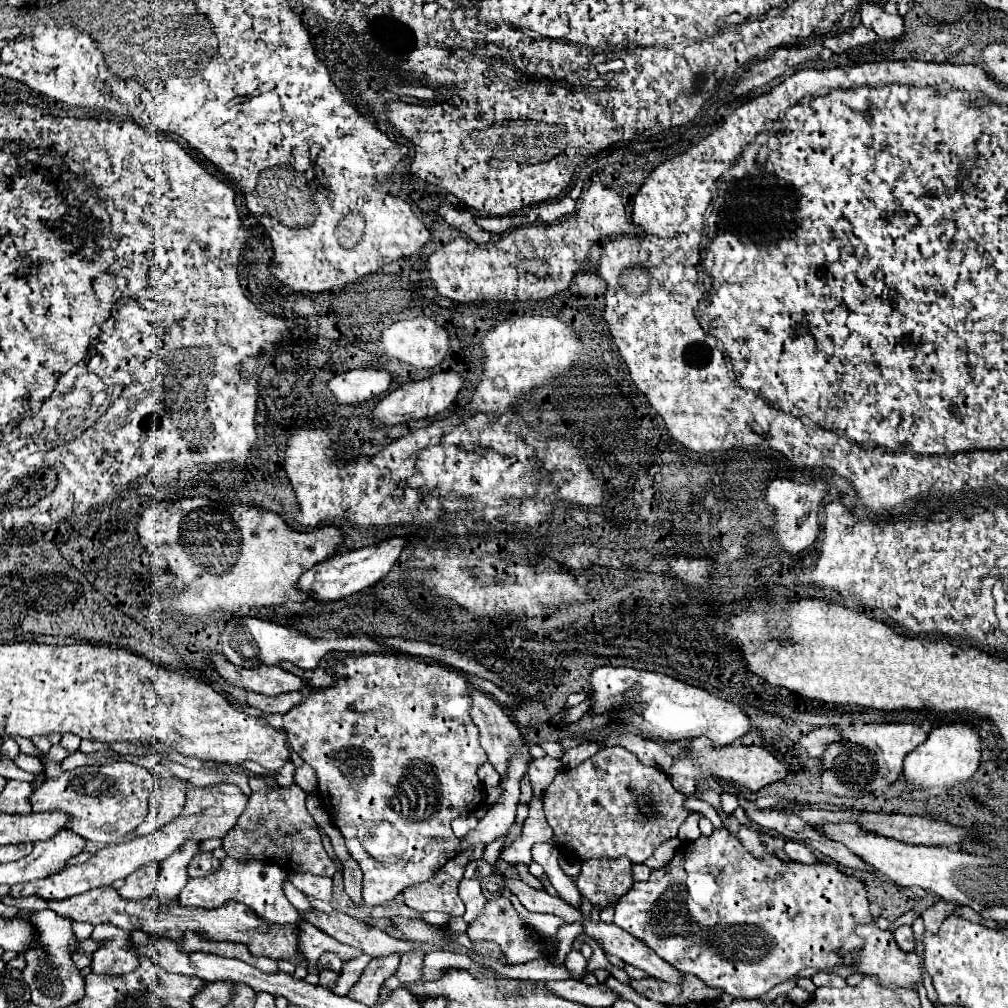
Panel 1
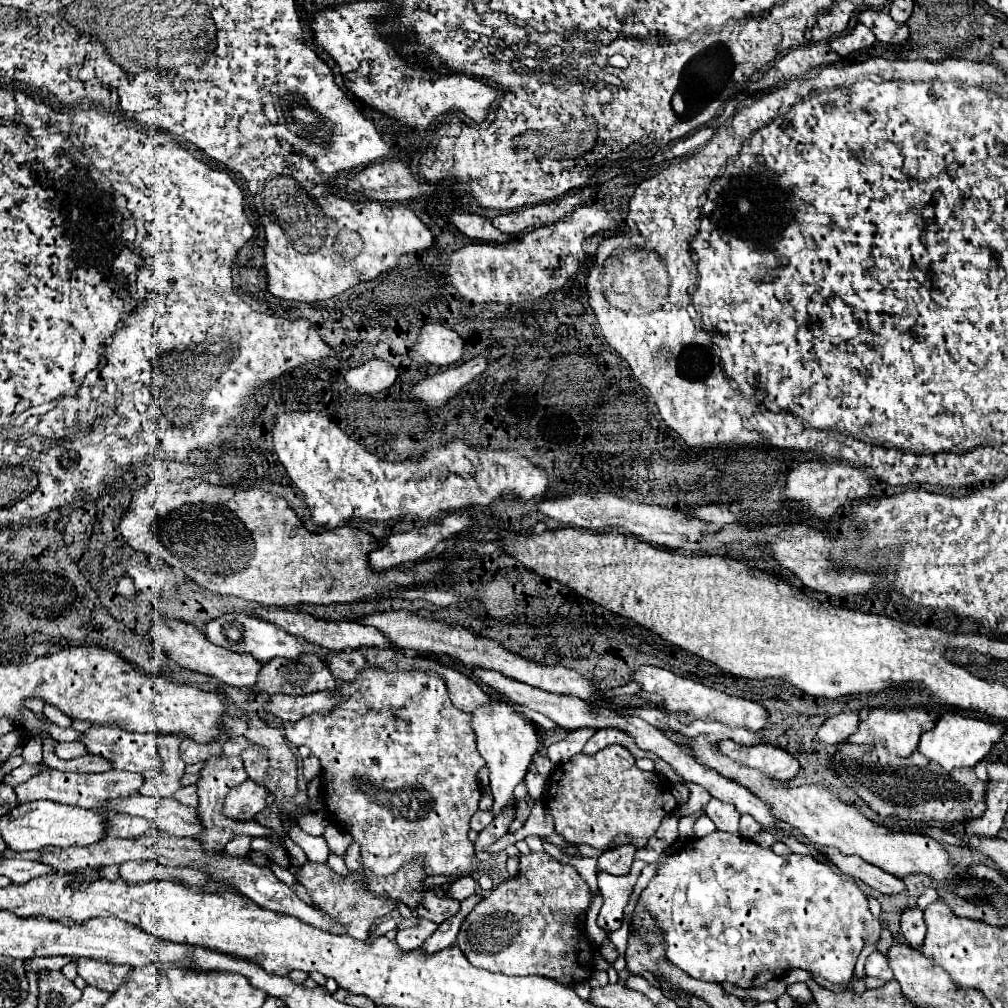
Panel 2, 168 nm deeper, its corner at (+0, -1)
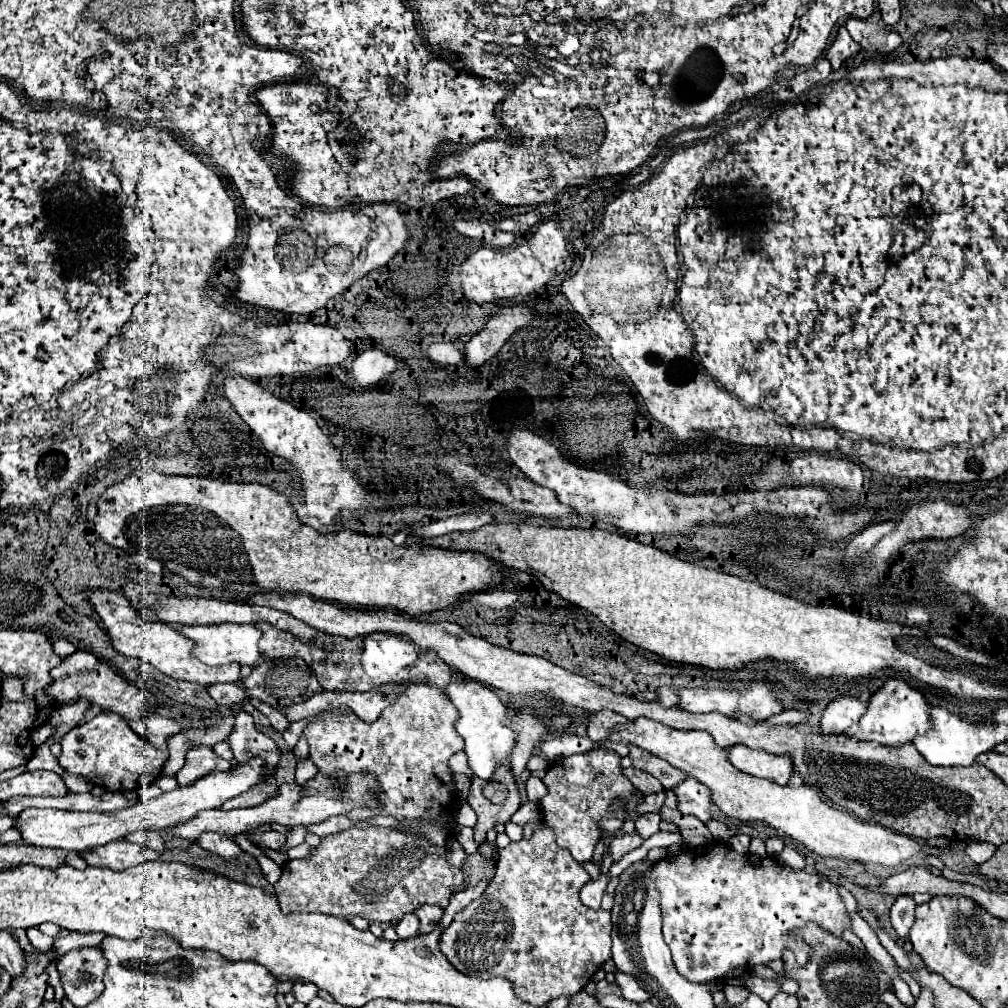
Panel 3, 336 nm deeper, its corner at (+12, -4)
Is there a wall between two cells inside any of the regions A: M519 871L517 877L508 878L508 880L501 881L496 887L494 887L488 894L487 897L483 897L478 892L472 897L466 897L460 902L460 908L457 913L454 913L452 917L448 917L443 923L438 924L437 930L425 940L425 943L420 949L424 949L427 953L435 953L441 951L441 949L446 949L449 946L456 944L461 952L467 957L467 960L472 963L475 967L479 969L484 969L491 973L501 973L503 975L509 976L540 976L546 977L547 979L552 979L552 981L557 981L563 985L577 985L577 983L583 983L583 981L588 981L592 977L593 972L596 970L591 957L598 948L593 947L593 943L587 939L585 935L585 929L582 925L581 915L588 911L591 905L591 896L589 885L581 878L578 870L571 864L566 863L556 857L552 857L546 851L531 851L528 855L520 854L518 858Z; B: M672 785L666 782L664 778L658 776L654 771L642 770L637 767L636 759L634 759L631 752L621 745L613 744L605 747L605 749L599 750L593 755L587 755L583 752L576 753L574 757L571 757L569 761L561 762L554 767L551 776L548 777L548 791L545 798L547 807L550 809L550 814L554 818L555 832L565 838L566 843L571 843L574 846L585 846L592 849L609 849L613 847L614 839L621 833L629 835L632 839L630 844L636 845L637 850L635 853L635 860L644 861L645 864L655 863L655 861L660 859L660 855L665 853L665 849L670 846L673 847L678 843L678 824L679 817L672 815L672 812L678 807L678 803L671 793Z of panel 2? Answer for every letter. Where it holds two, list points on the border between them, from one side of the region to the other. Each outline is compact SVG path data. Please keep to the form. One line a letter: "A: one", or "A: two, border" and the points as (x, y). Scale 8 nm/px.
A: two, border (484, 898), (460, 922), (455, 937), (456, 943)
B: two, border (671, 814), (668, 814), (660, 822), (645, 844), (638, 850)

